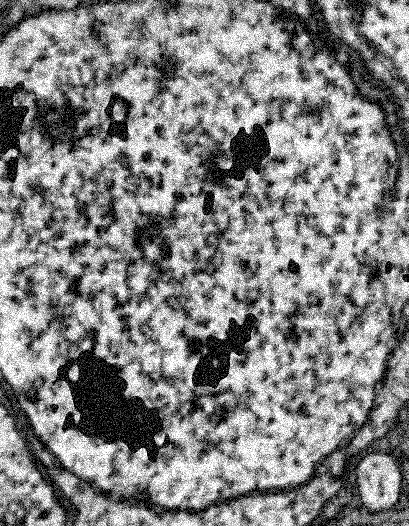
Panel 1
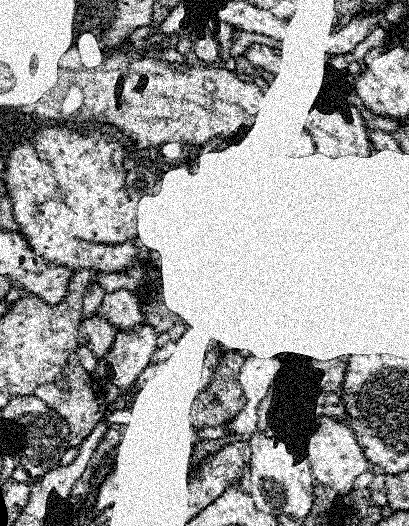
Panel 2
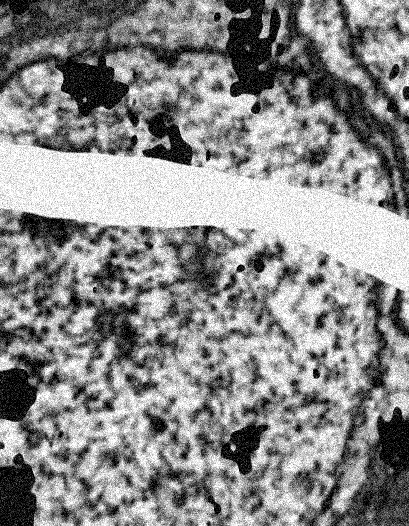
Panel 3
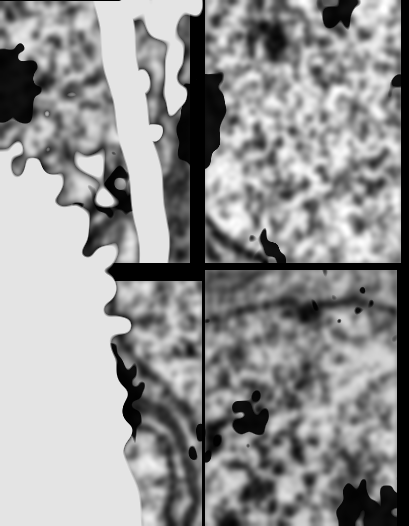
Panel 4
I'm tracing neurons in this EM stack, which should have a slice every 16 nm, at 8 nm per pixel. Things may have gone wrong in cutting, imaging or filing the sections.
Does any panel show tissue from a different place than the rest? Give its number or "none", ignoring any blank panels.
2

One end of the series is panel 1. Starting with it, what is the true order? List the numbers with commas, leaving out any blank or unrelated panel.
1, 3, 4

